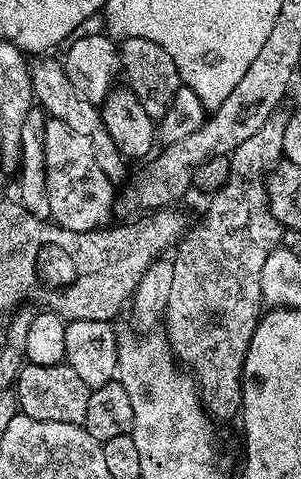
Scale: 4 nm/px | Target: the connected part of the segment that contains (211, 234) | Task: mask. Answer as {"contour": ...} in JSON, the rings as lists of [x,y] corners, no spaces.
{"contour":[[[274,114],[267,118],[257,134],[239,144],[229,156],[227,182],[208,197],[205,228],[190,227],[176,245],[171,278],[171,298],[163,317],[163,329],[169,335],[172,355],[195,377],[201,393],[201,403],[214,421],[229,420],[238,415],[241,406],[241,371],[251,346],[257,324],[263,315],[263,266],[271,250],[282,247],[281,223],[271,214],[265,189],[265,178],[282,163],[285,116]]]}

